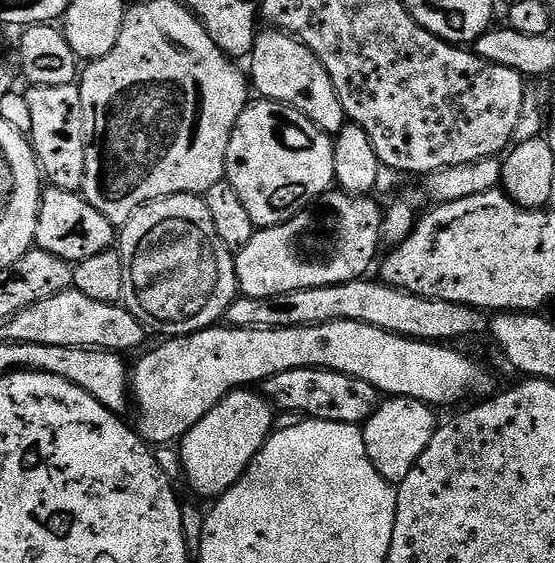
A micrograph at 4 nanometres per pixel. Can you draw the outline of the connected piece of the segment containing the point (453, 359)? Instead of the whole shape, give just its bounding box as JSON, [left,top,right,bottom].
[129,320,496,447]

